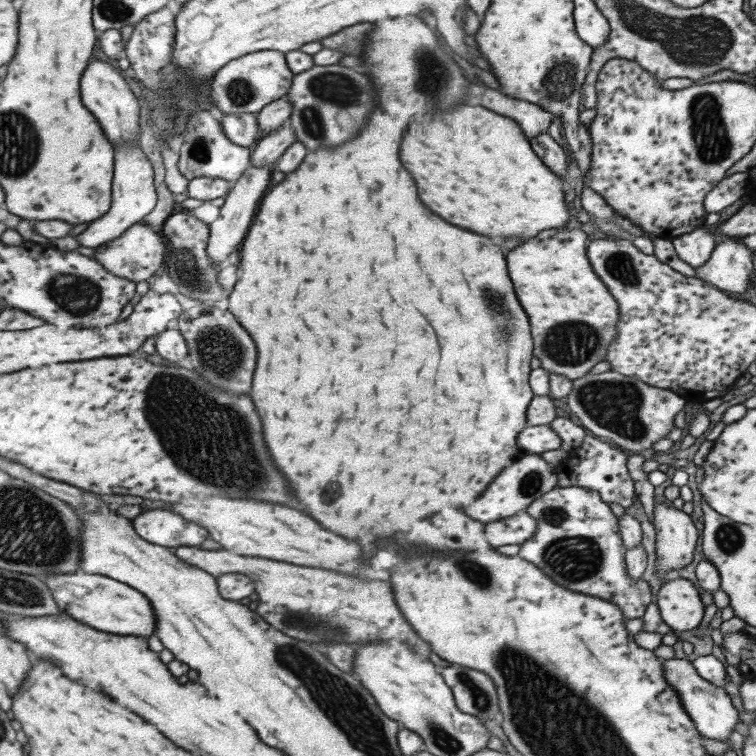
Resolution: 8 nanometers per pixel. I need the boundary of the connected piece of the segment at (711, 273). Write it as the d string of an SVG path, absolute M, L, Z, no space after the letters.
M741 237L725 238L715 245L709 259L694 268L694 277L723 293L729 293L731 298L739 298L740 293L747 292L753 276L753 253L743 245Z

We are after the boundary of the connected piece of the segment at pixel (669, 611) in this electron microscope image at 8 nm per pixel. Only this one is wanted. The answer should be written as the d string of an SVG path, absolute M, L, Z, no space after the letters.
M687 579L661 582L654 602L661 620L675 632L696 629L703 614L698 592Z

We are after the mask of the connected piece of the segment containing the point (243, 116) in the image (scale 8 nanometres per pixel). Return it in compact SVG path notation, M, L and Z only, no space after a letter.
M223 113L220 120L223 134L233 144L242 147L253 147L257 142L258 128L256 125L255 114L253 113Z

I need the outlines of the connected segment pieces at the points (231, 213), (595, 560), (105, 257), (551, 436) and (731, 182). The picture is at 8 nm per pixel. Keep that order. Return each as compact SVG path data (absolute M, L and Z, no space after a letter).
M249 166L243 174L231 185L223 202L219 208L219 216L209 224L209 240L205 246L206 257L212 262L222 266L226 264L227 256L240 247L241 240L251 224L251 218L257 212L257 204L260 203L261 197L265 194L267 186L269 186L269 177L271 175L270 166Z
M579 486L555 487L530 502L524 512L534 518L536 523L533 534L520 544L516 554L518 557L534 564L555 584L571 592L597 597L614 604L624 618L639 618L644 613L645 607L651 602L649 586L642 579L630 578L626 574L626 548L617 531L617 519L607 503L600 499L599 493Z
M138 223L123 231L121 236L111 240L109 244L97 248L94 252L95 259L107 273L117 276L117 278L129 280L131 282L146 281L161 268L163 255L167 244L160 232L153 232L149 225Z
M547 424L526 426L517 434L516 443L522 454L537 454L559 448L560 440Z
M746 172L733 173L721 179L703 197L703 211L706 214L720 213L723 208L727 208L735 200L741 199L748 186L747 179Z

